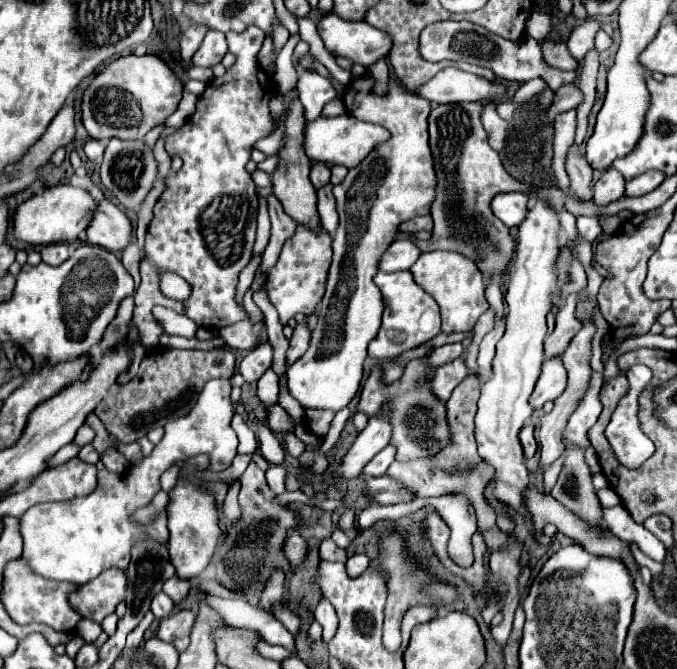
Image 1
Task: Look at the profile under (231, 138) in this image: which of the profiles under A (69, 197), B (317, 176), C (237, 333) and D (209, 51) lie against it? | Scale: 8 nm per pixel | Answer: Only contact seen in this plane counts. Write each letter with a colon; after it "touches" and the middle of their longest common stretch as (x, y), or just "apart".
A: apart
B: apart
C: touches (232, 323)
D: touches (226, 42)

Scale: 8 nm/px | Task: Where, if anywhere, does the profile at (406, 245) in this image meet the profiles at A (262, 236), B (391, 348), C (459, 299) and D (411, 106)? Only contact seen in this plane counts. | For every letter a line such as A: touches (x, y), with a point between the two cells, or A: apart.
A: apart
B: touches (394, 271)
C: touches (416, 260)
D: touches (384, 252)

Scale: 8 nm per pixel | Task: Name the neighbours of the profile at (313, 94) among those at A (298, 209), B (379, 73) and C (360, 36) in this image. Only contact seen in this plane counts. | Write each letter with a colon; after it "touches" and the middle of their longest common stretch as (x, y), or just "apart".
A: touches (303, 109)
B: apart
C: apart

